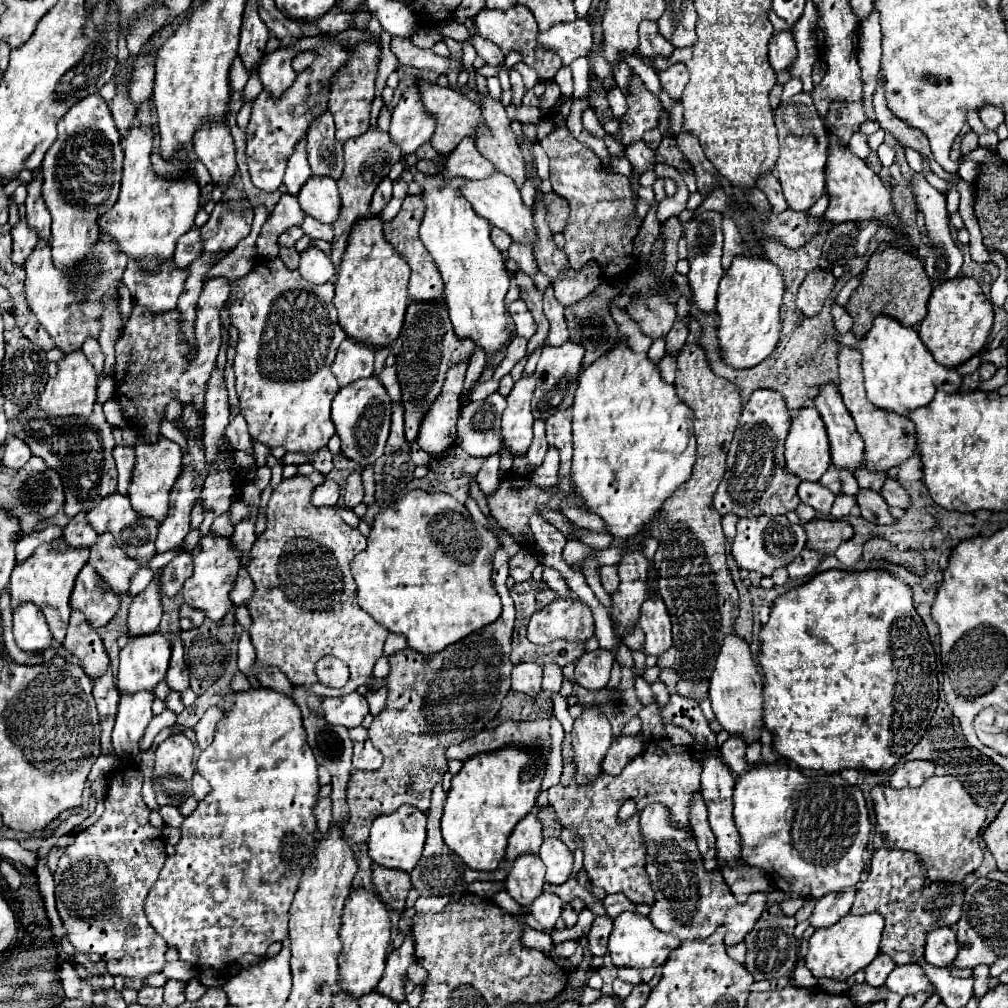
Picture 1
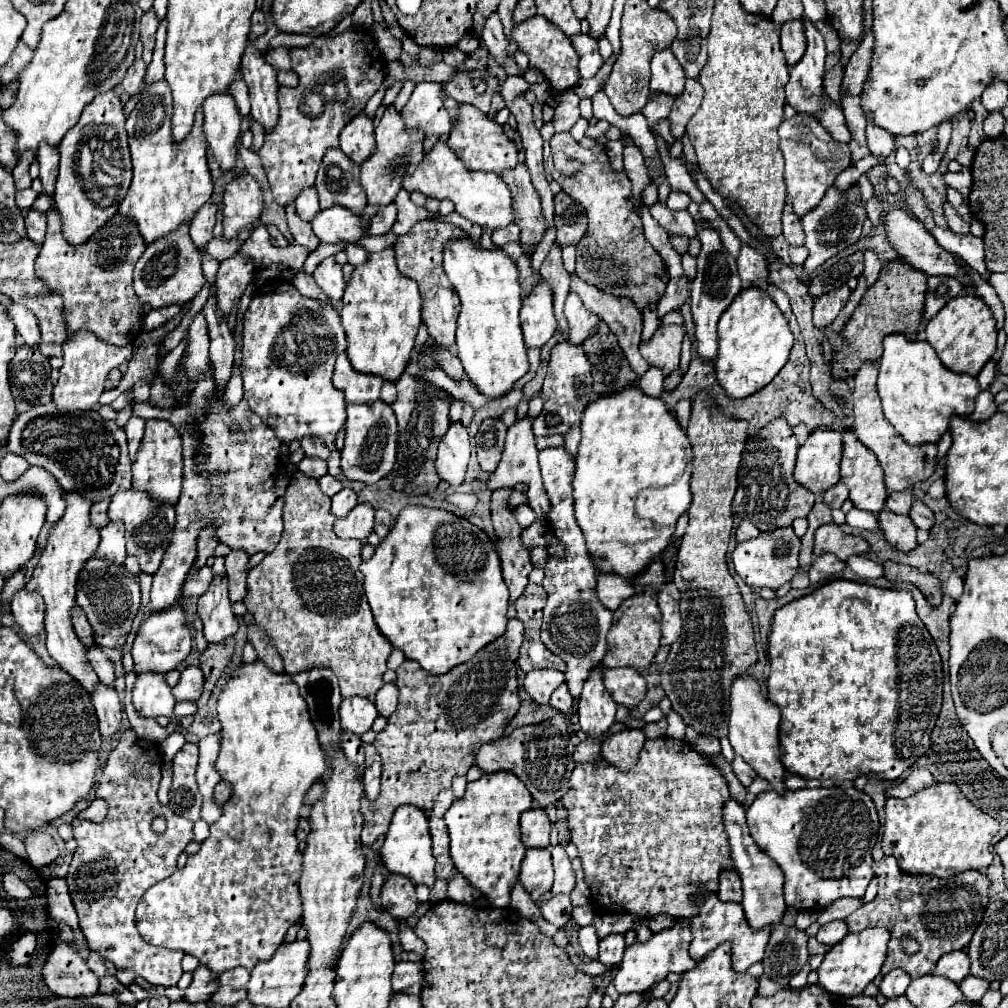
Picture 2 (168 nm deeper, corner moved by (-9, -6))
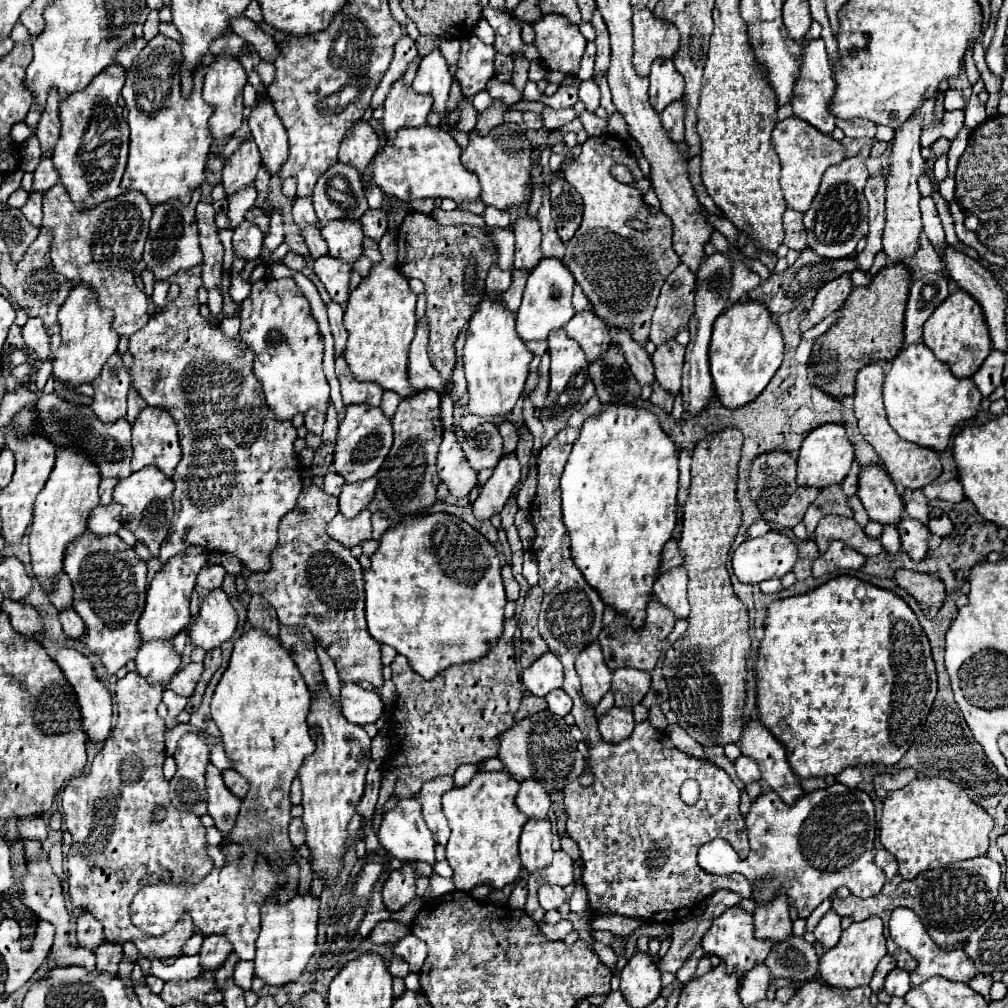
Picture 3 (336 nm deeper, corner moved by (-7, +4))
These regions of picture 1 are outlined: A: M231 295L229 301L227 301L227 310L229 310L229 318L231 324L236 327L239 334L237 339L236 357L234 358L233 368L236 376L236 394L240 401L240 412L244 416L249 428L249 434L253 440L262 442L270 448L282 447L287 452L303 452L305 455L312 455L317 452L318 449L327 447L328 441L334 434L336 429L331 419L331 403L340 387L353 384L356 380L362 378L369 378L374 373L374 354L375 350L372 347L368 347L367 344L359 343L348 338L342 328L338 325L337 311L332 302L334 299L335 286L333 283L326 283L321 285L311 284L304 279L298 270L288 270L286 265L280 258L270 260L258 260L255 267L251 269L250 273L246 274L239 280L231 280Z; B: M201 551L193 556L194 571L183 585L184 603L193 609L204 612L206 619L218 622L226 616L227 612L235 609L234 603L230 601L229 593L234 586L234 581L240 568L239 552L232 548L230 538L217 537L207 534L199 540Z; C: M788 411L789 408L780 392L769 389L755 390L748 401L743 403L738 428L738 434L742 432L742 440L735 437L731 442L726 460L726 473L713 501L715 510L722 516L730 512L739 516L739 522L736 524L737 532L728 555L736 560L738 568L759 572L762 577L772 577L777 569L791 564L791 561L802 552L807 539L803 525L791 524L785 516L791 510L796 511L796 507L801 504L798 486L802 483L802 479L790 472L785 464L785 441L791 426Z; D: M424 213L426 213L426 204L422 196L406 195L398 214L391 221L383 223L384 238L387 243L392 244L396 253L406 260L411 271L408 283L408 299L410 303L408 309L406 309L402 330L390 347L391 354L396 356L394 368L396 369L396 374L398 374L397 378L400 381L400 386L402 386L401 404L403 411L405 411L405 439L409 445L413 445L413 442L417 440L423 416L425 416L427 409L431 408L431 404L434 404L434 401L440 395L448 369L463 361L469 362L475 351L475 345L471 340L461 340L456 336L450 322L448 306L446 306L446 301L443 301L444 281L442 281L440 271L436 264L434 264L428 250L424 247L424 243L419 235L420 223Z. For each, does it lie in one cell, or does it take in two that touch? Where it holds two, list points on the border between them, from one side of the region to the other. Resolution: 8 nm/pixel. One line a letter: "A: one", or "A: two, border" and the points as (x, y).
A: two, border (346, 336), (337, 346), (330, 366), (334, 379), (341, 386)
B: one
C: two, border (784, 515), (763, 514), (756, 517), (739, 518)
D: two, border (442, 301), (414, 300), (410, 302)

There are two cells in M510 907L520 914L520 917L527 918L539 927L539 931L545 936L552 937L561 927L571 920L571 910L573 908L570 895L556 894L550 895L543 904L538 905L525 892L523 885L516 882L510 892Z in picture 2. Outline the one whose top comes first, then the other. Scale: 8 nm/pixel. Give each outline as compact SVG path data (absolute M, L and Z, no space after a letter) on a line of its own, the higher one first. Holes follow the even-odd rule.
M517 881L514 886L512 886L510 899L510 907L515 910L516 913L519 913L520 917L527 918L528 921L538 926L539 931L543 933L543 935L552 937L557 931L560 931L558 926L547 923L545 919L543 919L539 905L525 892L520 882Z
M556 894L550 895L549 899L539 905L540 913L547 923L558 926L560 929L571 920L571 910L573 908L570 895Z

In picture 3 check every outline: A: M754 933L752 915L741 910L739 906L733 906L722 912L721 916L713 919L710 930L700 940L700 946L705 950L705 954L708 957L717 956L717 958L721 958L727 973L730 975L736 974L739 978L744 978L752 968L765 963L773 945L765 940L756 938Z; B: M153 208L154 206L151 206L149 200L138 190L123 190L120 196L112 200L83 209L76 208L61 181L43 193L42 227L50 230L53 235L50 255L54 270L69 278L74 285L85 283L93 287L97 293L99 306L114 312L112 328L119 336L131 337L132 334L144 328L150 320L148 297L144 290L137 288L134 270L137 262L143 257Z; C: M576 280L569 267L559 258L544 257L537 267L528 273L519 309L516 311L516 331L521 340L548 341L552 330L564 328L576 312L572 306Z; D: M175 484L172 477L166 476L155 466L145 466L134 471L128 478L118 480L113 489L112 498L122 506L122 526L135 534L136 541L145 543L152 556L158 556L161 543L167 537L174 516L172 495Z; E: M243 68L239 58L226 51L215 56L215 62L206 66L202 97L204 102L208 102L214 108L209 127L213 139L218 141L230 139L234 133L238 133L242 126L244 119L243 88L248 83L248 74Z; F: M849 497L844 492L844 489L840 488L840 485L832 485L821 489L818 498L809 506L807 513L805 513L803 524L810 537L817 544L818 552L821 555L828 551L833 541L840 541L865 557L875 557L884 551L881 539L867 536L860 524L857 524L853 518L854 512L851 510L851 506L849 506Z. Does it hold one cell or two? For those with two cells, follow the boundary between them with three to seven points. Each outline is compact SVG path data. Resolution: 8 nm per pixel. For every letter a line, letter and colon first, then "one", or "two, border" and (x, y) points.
A: one
B: one
C: one
D: one
E: one
F: two, border (852, 518), (833, 513), (827, 514), (816, 525), (813, 537)

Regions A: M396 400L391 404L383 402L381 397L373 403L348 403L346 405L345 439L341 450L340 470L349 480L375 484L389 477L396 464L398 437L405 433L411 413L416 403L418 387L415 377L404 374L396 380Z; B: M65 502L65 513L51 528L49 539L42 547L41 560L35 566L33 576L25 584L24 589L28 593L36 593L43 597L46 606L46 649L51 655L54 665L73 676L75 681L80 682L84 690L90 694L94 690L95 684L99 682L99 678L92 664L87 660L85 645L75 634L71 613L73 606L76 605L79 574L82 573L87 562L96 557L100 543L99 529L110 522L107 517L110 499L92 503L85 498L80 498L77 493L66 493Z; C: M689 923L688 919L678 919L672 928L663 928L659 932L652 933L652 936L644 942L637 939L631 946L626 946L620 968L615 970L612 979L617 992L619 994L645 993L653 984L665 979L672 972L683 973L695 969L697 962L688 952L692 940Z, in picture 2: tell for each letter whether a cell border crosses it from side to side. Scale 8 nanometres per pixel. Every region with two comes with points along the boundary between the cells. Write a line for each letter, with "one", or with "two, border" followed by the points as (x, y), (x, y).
A: two, border (390, 404), (395, 416), (398, 436)
B: two, border (92, 503), (89, 511), (89, 521), (98, 529)
C: one

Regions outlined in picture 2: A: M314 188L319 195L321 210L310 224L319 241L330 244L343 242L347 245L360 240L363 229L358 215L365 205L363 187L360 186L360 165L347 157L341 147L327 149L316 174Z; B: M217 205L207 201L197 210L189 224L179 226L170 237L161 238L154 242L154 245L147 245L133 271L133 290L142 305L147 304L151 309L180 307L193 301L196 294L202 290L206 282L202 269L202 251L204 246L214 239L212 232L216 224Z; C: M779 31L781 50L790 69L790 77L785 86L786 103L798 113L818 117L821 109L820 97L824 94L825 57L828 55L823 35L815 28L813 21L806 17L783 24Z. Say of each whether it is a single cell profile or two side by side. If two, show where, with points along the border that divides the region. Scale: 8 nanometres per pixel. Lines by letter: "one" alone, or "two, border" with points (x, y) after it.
A: two, border (321, 209), (324, 206), (330, 206), (334, 202), (339, 202), (357, 215)
B: two, border (189, 224), (189, 237), (202, 250)
C: two, border (801, 20), (805, 37), (805, 51), (789, 68)

